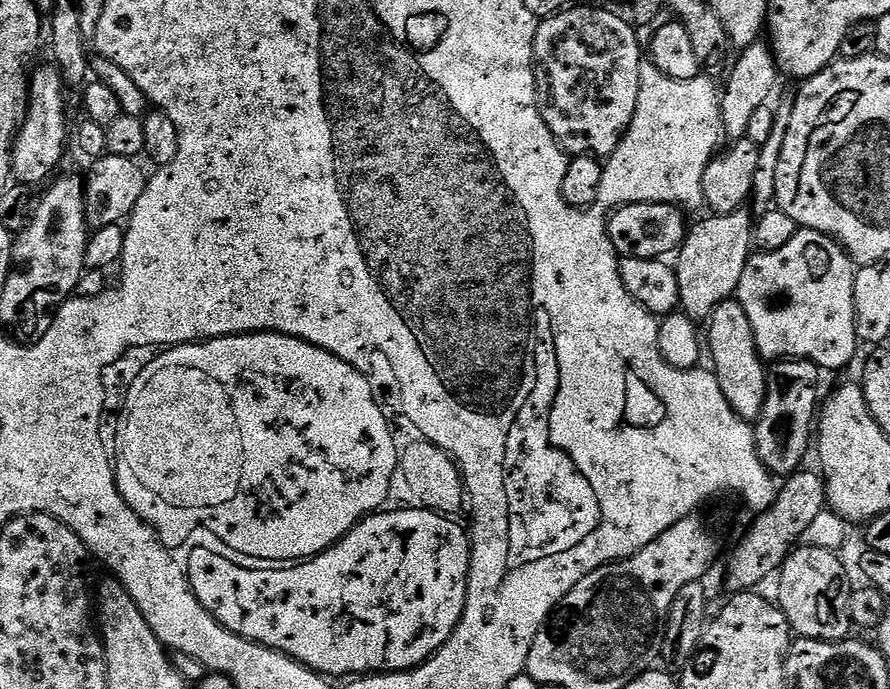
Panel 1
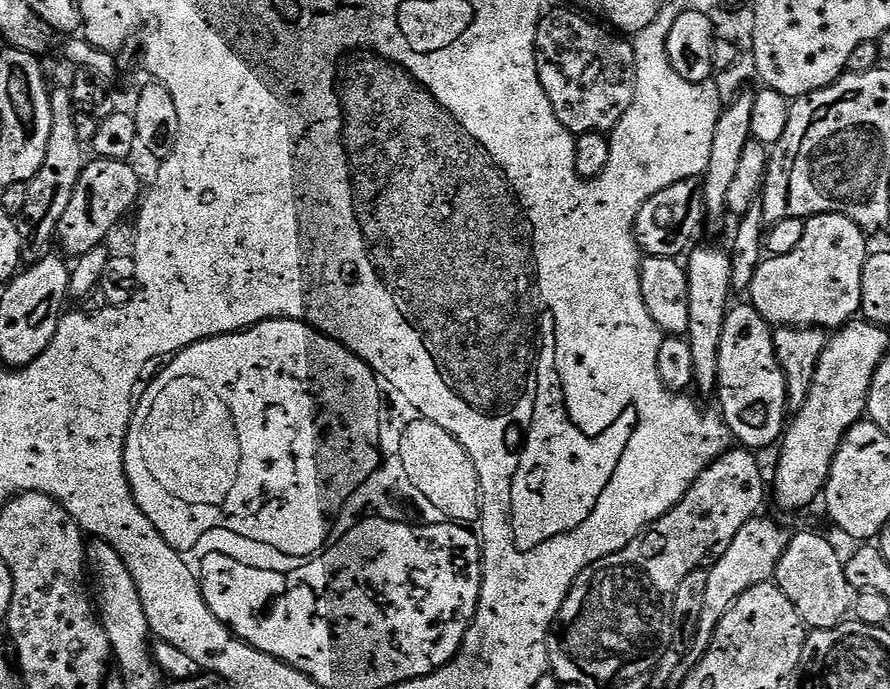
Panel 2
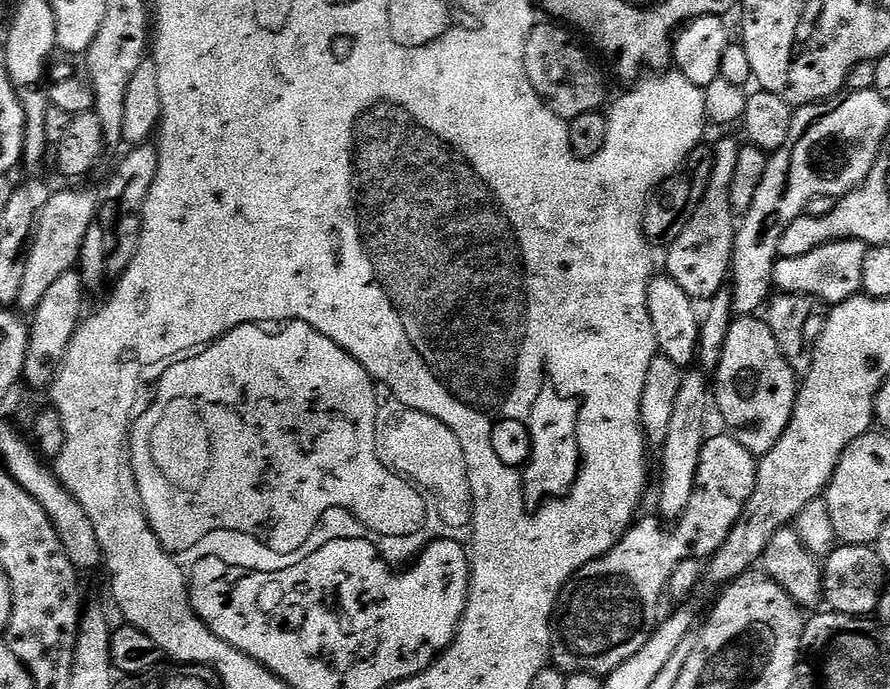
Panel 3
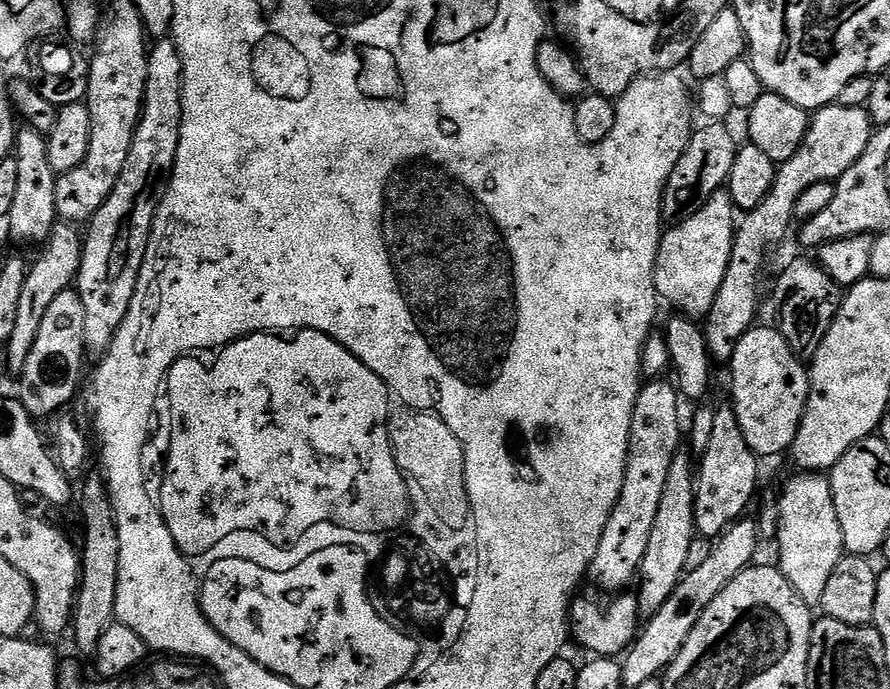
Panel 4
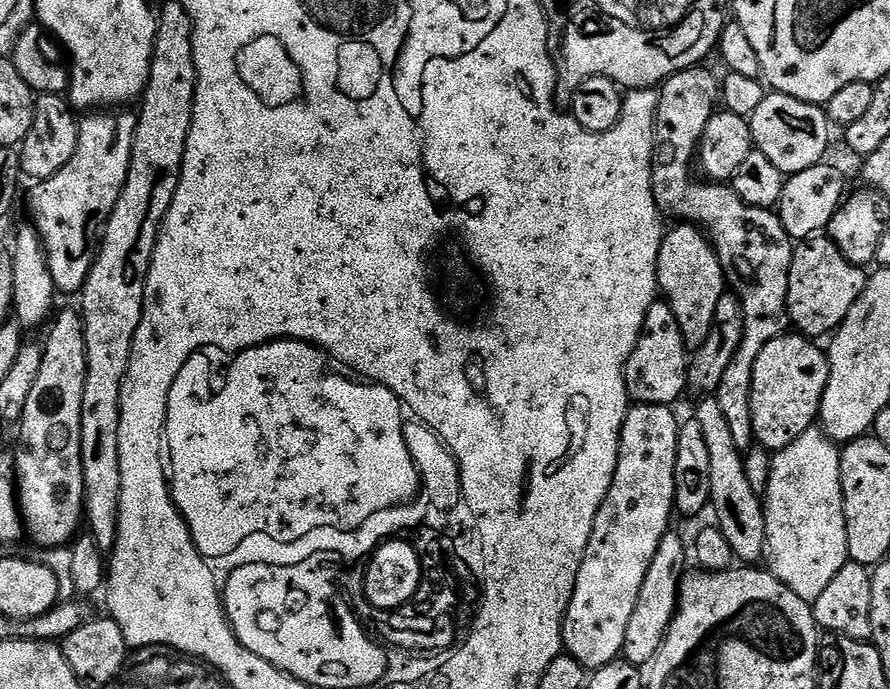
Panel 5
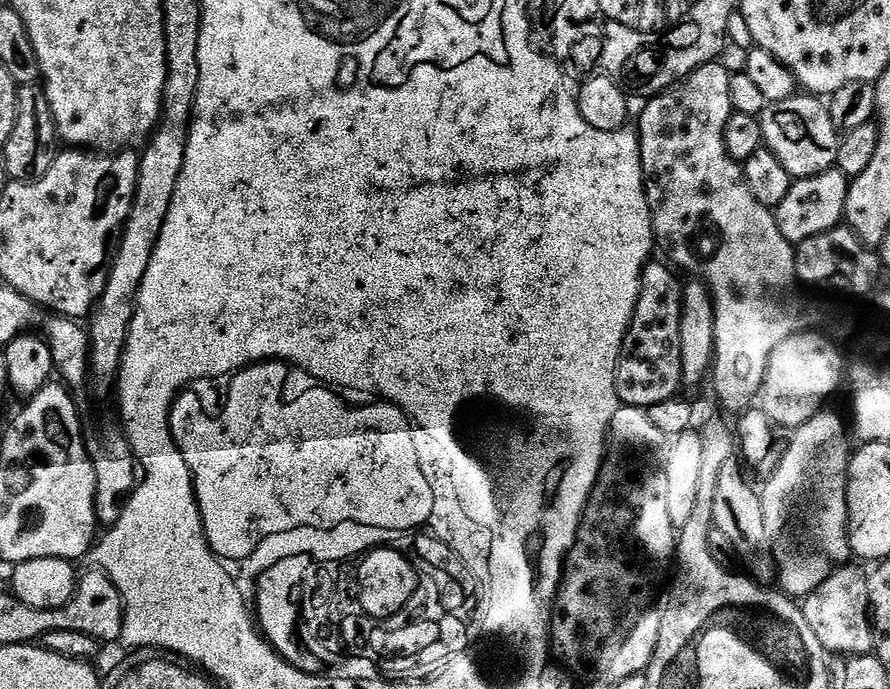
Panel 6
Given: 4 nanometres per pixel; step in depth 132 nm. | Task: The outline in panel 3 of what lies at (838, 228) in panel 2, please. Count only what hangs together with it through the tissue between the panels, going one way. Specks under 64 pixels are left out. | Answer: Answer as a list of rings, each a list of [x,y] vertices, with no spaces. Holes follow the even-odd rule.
[[[835,240],[832,244],[818,246],[818,250],[810,250],[802,258],[777,259],[776,268],[772,271],[775,287],[780,292],[793,292],[803,296],[813,296],[815,300],[823,300],[825,305],[835,306],[857,295],[864,286],[864,263],[869,245],[860,240]]]

